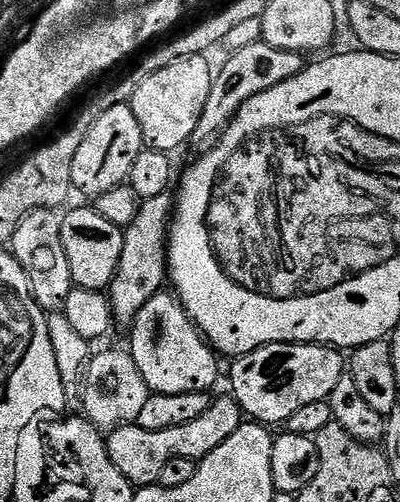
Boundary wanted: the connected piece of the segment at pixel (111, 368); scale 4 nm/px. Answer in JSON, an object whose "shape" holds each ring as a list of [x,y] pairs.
{"shape":[[[105,350],[90,357],[85,370],[84,402],[81,406],[86,419],[101,431],[110,432],[125,424],[136,423],[150,394],[146,380],[135,366],[132,353]]]}

